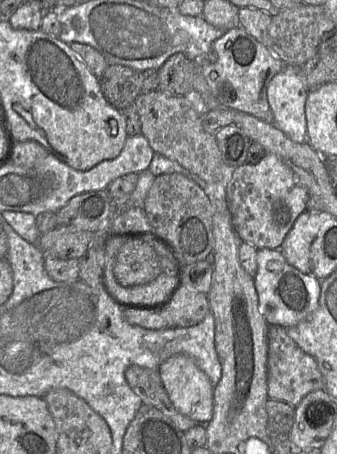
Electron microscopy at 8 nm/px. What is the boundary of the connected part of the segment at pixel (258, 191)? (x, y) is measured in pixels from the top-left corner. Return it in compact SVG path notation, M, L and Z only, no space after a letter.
M266 153L257 164L244 163L226 178L225 197L232 226L242 242L257 249L279 249L296 218L306 211L309 193L299 177L276 155Z

